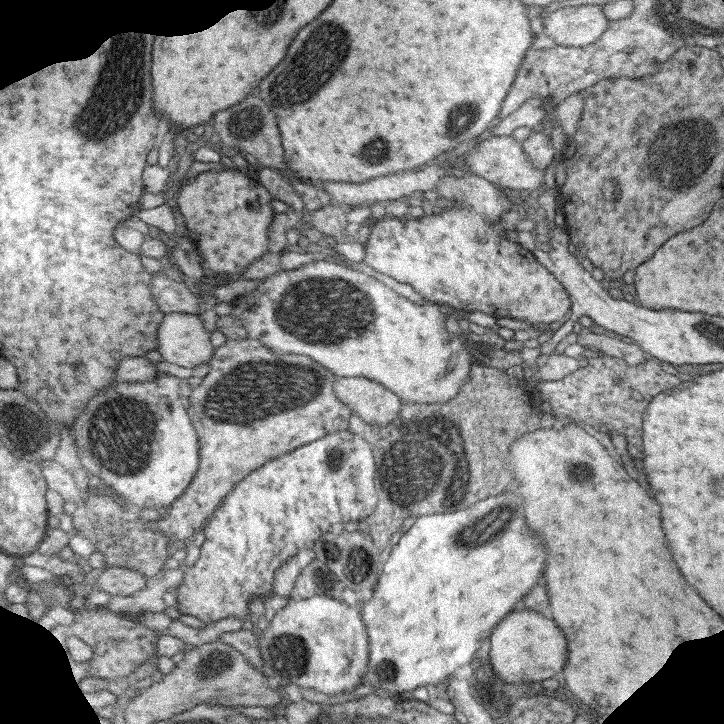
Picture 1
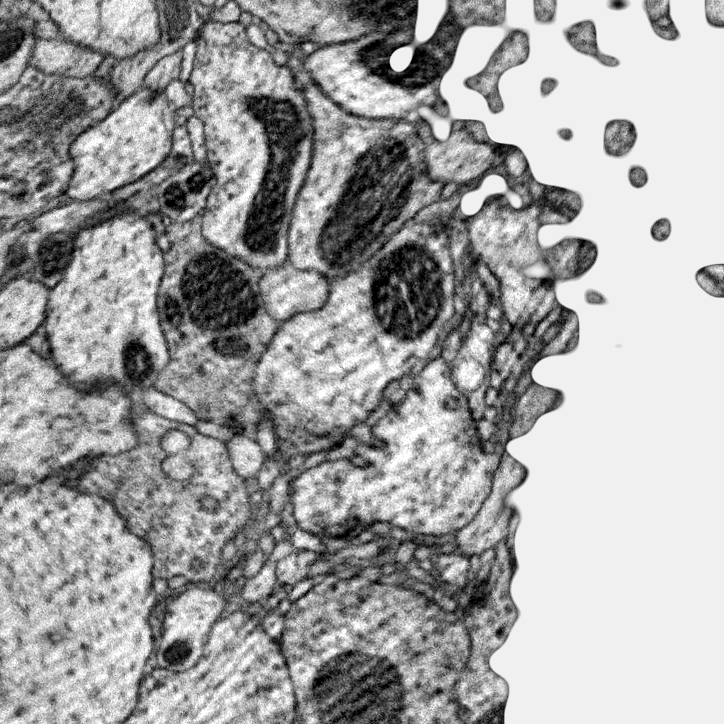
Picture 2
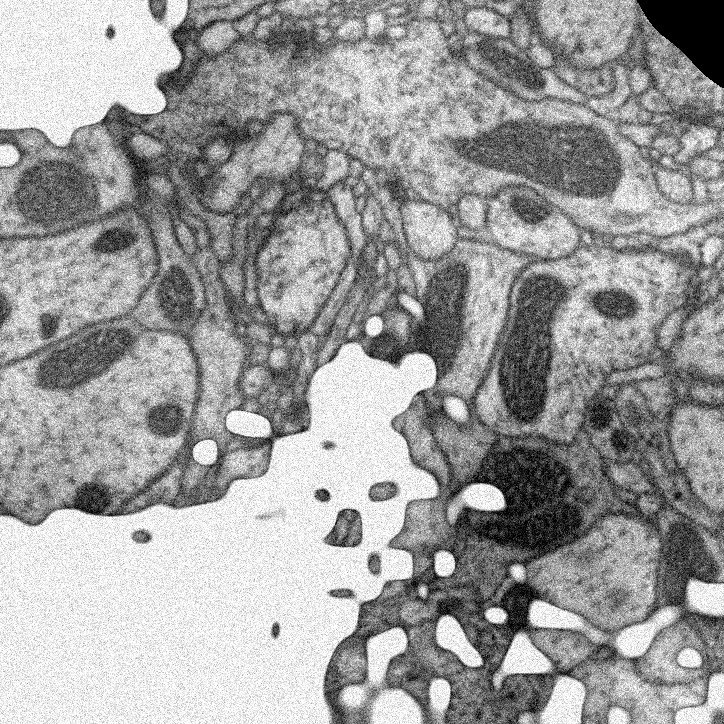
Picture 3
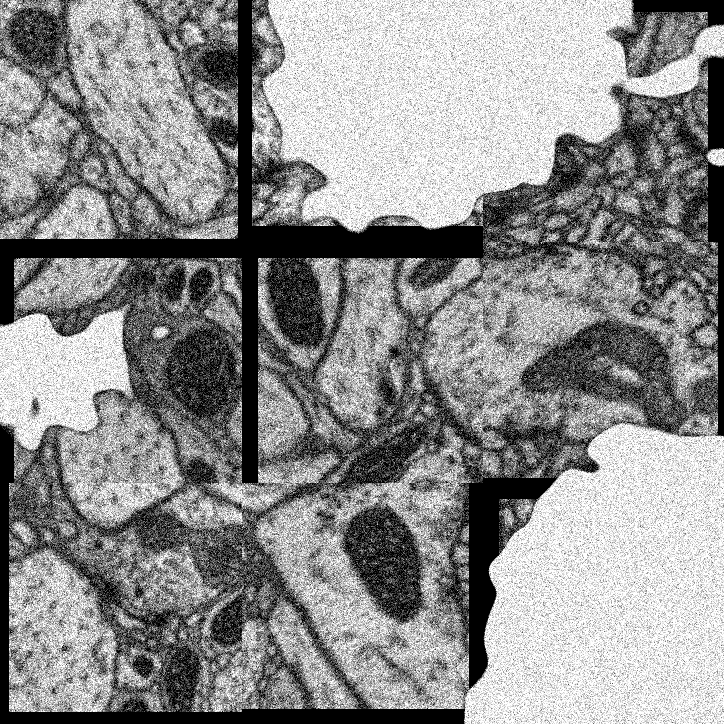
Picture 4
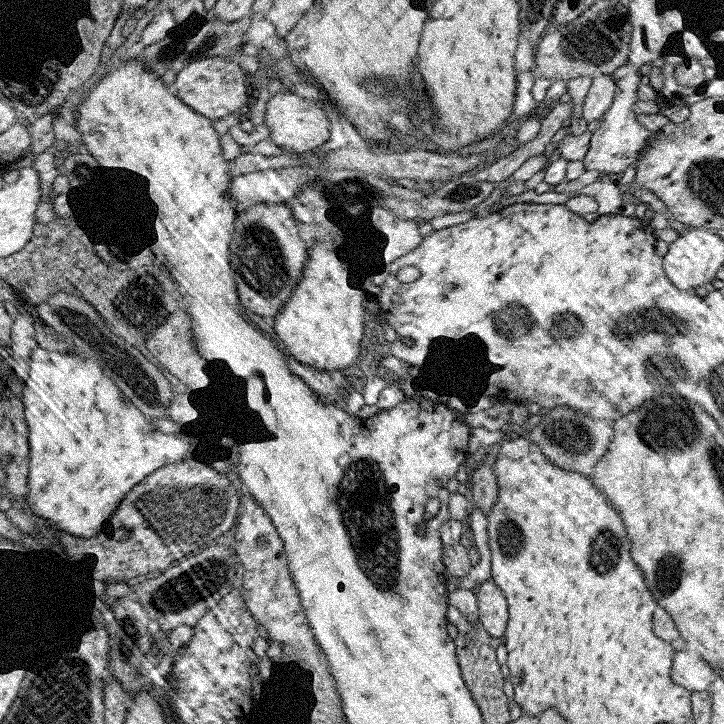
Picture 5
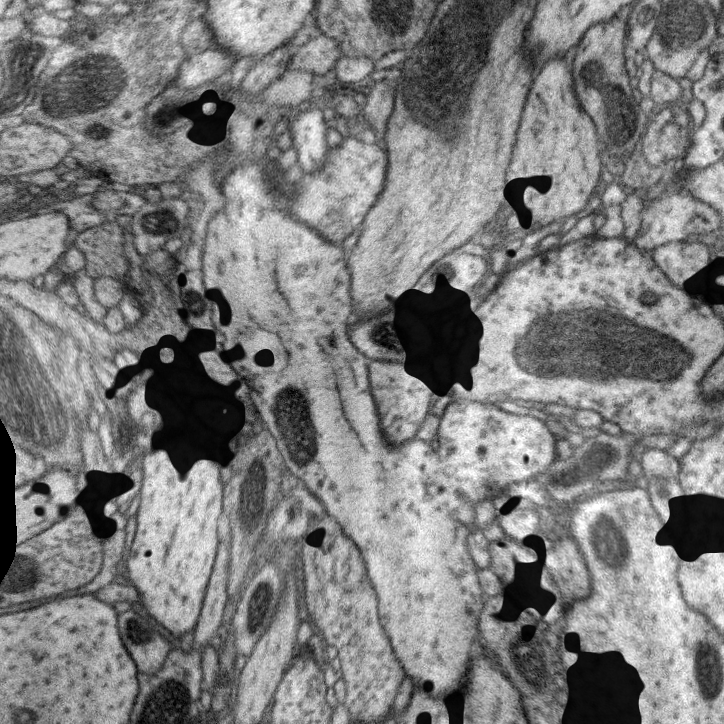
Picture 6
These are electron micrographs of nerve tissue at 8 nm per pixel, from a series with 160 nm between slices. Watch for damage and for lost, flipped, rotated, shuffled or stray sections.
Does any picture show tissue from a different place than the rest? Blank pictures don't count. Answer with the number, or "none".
none

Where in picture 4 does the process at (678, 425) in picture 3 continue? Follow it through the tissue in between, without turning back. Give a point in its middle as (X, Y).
(90, 266)

